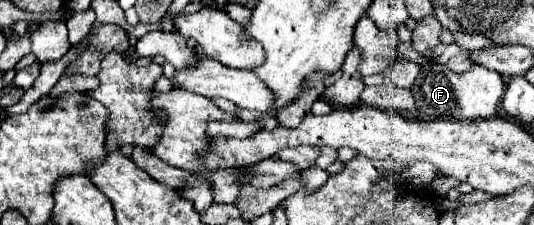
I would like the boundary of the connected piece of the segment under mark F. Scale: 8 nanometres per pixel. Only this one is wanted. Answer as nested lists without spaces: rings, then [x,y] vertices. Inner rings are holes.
[[[423,65],[411,89],[417,105],[417,119],[489,119],[495,115],[501,95],[505,93],[505,79],[487,67],[473,65],[465,73],[453,73],[445,65]]]

